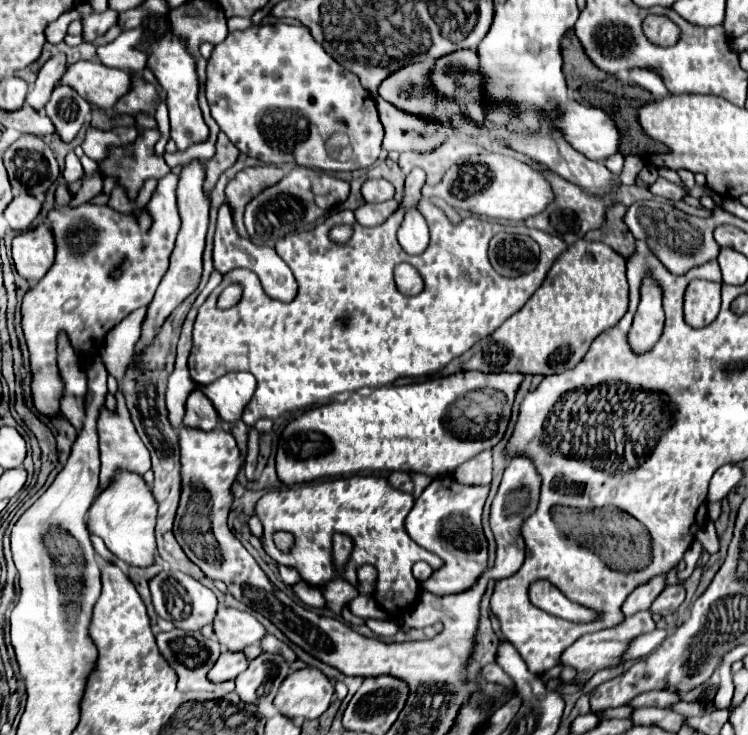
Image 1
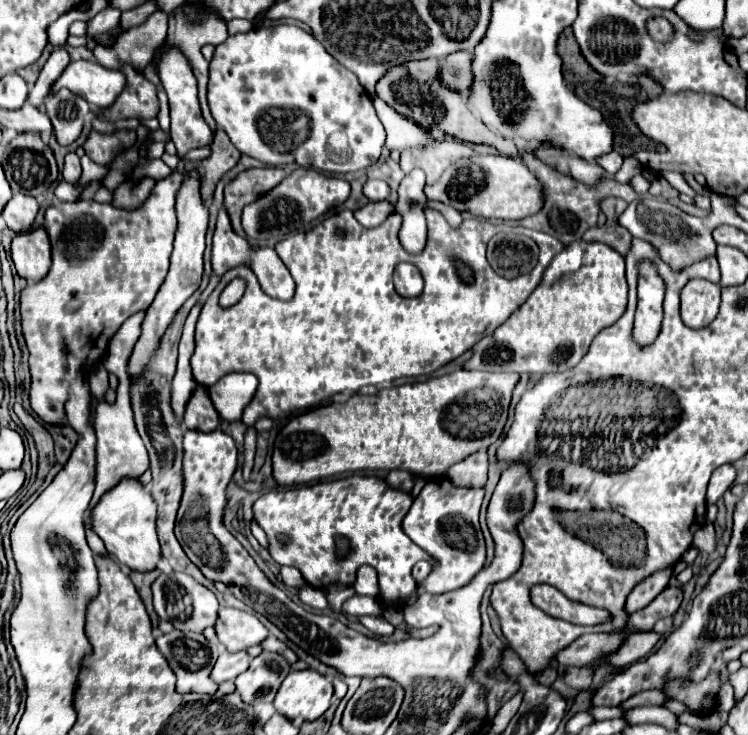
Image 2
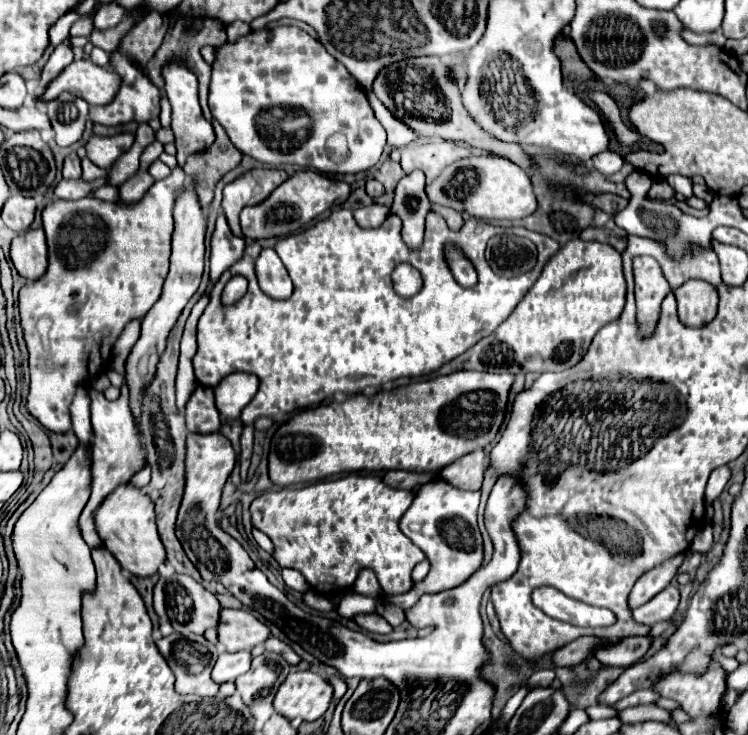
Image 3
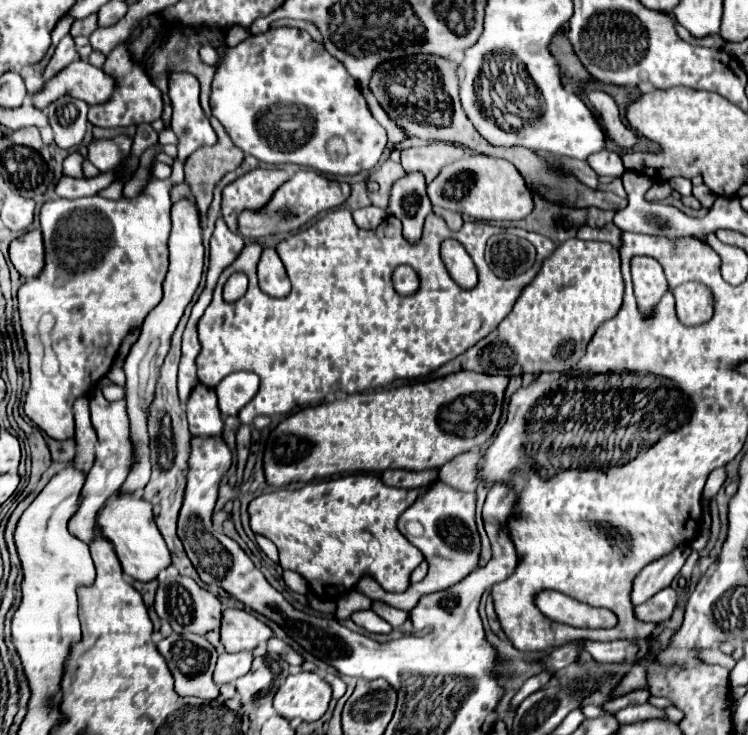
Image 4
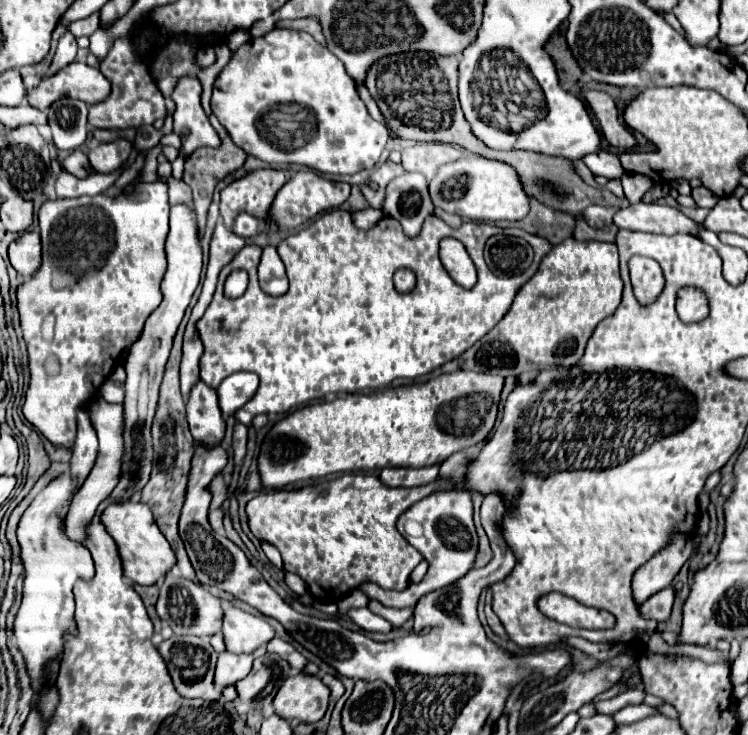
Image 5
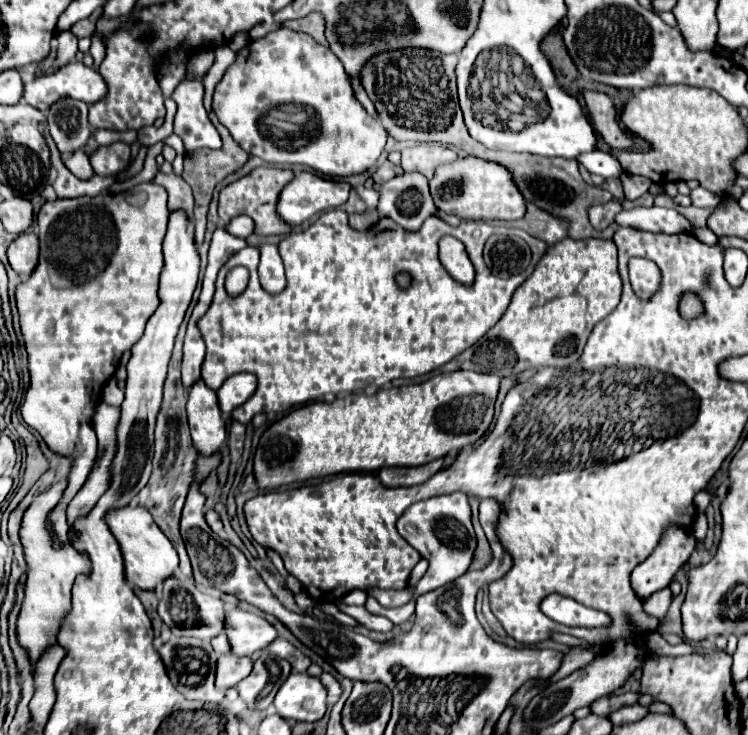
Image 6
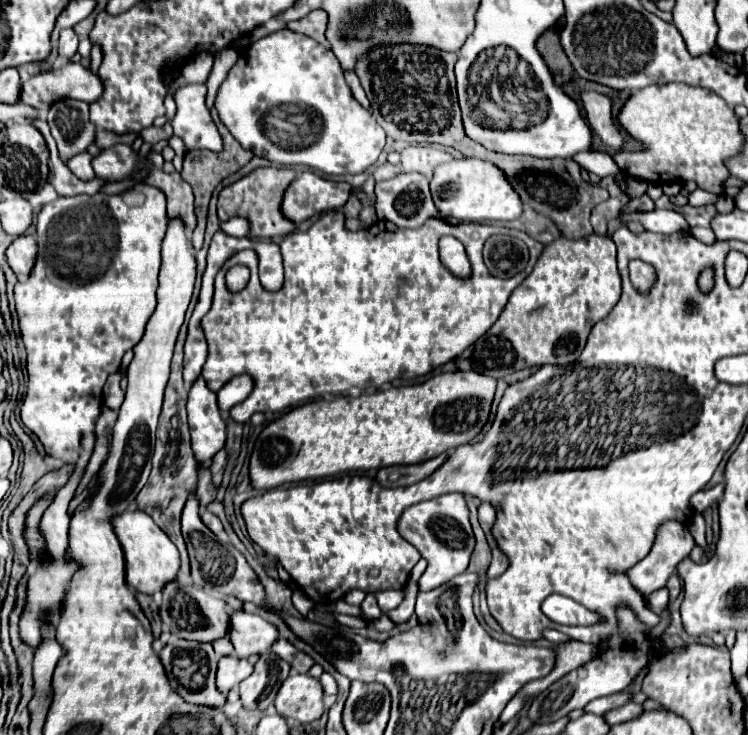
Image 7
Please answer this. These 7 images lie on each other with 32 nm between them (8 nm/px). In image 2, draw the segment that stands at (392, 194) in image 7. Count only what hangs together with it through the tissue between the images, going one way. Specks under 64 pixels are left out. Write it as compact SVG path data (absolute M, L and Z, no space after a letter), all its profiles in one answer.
M412 170L398 186L398 200L394 204L394 212L402 216L400 242L410 252L420 252L426 244L426 220L424 210L428 206L428 198L424 196L424 174L422 170Z

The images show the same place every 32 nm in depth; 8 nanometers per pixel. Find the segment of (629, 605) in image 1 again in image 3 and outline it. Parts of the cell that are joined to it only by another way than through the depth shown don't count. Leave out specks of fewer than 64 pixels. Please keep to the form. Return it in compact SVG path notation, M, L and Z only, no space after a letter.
M680 552L680 554L676 554L676 556L668 558L668 560L664 560L662 564L650 568L648 572L644 572L644 574L636 580L636 584L634 584L632 592L630 592L630 598L628 598L630 608L636 608L636 606L646 604L646 602L648 602L650 598L654 598L660 590L664 590L664 588L670 584L670 580L676 576L676 572L678 572L678 568L682 566L684 558L686 558L686 552Z

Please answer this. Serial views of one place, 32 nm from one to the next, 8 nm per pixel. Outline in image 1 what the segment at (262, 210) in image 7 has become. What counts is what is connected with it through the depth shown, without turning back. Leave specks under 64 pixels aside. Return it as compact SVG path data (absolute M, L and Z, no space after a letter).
M256 166L256 168L244 168L242 172L236 174L234 180L228 182L226 202L232 210L232 220L241 237L249 238L243 227L242 210L244 206L268 186L278 184L282 178L284 178L284 170L278 166Z

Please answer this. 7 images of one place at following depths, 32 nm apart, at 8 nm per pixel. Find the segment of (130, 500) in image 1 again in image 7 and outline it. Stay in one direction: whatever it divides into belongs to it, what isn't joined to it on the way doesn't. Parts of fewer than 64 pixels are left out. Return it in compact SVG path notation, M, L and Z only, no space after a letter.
M136 510L136 512L120 514L118 518L114 518L114 532L126 556L126 582L132 590L152 596L164 590L168 582L176 580L178 568L180 568L178 548L146 512Z

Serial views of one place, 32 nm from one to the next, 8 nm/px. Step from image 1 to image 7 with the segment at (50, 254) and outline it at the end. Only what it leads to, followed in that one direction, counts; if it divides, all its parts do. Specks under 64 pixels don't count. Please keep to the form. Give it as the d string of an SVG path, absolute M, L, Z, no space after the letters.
M32 236L16 238L6 250L6 260L14 274L20 280L26 280L36 262L36 240Z

